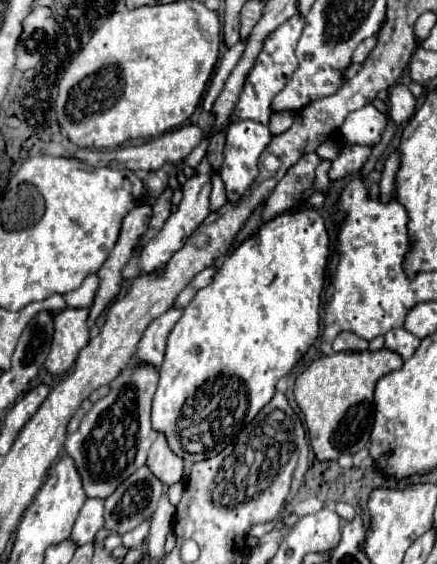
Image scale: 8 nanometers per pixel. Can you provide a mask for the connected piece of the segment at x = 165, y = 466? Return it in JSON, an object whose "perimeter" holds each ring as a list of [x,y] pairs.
{"perimeter":[[[159,432],[157,440],[153,442],[149,456],[147,456],[147,466],[151,468],[151,472],[163,482],[163,484],[175,484],[181,482],[183,478],[183,458],[177,456],[169,444],[167,444],[167,436],[163,432]]]}

